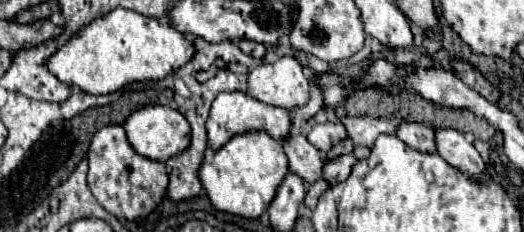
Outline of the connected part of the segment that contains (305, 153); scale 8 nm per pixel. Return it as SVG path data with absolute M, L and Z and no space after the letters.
M291 134L283 140L283 150L289 158L289 170L299 174L307 184L321 178L321 152L309 144L303 134Z

